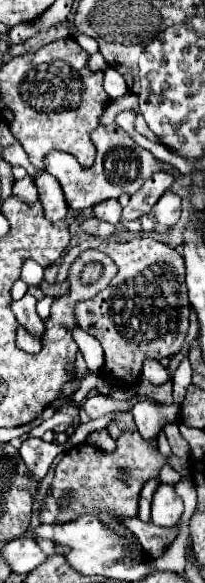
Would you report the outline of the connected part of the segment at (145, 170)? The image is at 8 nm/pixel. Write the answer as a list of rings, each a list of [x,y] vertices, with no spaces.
[[[117,124],[97,126],[95,130],[103,130],[103,134],[111,134],[111,136],[99,140],[97,160],[95,160],[95,164],[91,168],[83,168],[67,152],[55,152],[53,150],[45,158],[47,172],[59,180],[71,210],[85,210],[85,208],[91,208],[91,206],[95,206],[95,204],[99,204],[103,200],[119,198],[121,194],[129,194],[131,196],[143,186],[143,182],[147,178],[151,178],[151,174],[157,174],[157,172],[171,174],[175,180],[181,178],[181,172],[177,168],[157,160],[149,150],[141,148],[121,126],[117,126]]]

